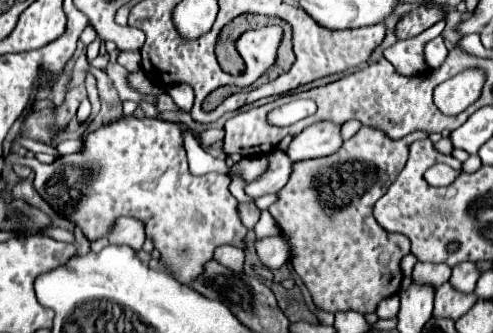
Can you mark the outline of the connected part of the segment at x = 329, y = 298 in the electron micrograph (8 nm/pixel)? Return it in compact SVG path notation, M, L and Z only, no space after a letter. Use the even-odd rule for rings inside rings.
M363 127L353 139L345 141L341 151L307 161L295 161L287 185L277 193L277 201L269 207L281 235L289 243L291 263L297 275L303 279L307 289L313 295L313 301L331 313L337 311L357 311L357 313L375 313L377 303L399 293L403 273L399 261L409 253L409 239L403 235L393 235L373 219L373 205L389 187L399 171L405 167L409 157L409 145L417 139L425 139L427 131L413 131L399 141L389 141L379 131ZM387 253L389 263L379 263L379 257Z

